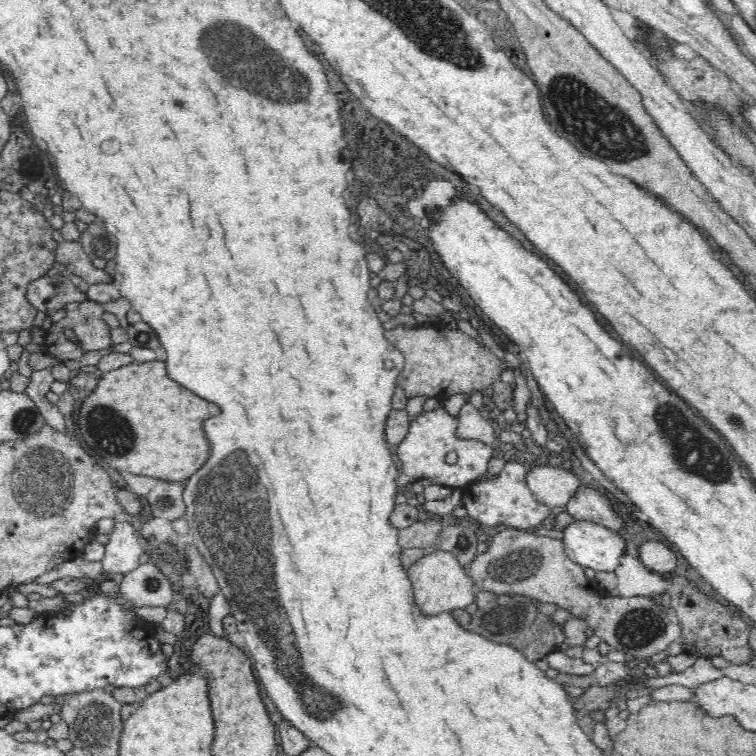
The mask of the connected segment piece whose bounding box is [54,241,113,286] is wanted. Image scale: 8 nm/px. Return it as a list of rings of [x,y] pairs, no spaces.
[[[62,241],[54,248],[54,262],[66,266],[68,275],[82,277],[90,285],[110,284],[113,278],[91,262],[78,241]]]

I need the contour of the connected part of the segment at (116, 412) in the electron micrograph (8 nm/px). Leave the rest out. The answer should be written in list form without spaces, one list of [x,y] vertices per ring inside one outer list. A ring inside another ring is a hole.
[[[131,361],[103,372],[96,386],[76,408],[74,423],[76,438],[82,448],[100,463],[106,460],[108,464],[114,464],[111,470],[139,475],[151,481],[184,481],[206,458],[204,452],[208,452],[208,446],[200,422],[212,414],[218,414],[218,408],[168,378],[162,361]]]

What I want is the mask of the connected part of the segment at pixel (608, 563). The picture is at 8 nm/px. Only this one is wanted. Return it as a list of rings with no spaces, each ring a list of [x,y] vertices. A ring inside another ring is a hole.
[[[575,518],[562,531],[562,544],[570,560],[596,570],[614,570],[624,541],[617,531],[586,518]]]

